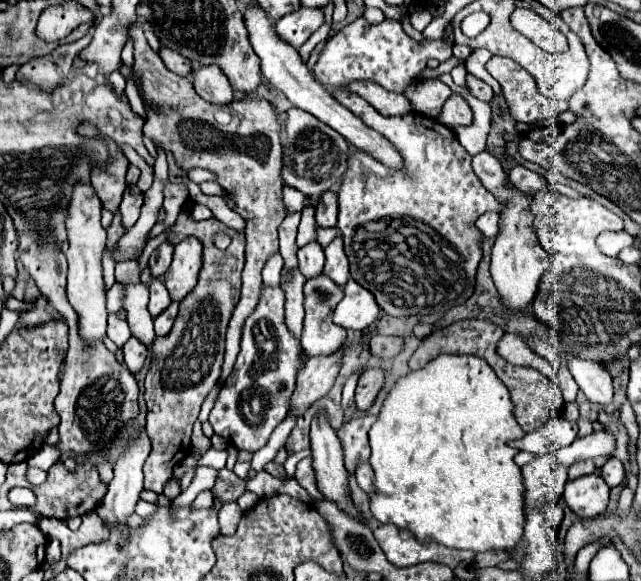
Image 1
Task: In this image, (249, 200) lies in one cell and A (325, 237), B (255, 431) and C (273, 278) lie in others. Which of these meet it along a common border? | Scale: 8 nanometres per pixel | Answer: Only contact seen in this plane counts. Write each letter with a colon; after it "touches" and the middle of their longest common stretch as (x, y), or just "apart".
A: apart
B: touches (241, 335)
C: touches (263, 267)

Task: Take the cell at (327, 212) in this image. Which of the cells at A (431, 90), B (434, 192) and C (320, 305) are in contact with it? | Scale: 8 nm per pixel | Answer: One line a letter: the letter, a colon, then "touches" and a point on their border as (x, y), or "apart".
A: apart
B: touches (338, 207)
C: apart

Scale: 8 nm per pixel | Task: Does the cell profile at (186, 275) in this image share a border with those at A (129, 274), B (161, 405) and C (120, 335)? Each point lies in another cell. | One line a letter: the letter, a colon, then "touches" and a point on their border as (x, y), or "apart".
A: apart
B: touches (201, 259)
C: apart

